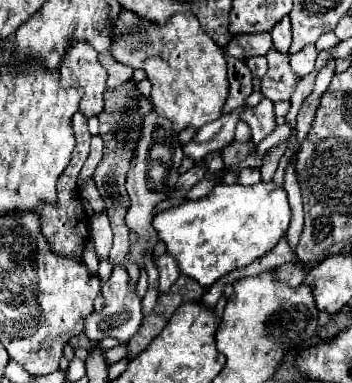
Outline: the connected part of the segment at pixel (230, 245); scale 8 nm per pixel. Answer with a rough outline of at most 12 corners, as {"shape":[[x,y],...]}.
{"shape":[[218,183],[154,217],[180,273],[210,289],[270,253],[286,191]]}

